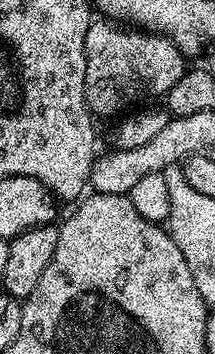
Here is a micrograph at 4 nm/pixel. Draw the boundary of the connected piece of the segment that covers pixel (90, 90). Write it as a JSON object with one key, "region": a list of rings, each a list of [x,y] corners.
{"region":[[[108,18],[100,19],[90,23],[85,35],[85,101],[89,103],[89,111],[94,117],[113,116],[116,112],[121,114],[140,105],[140,100],[149,102],[152,96],[164,97],[179,82],[187,69],[187,56],[168,36],[159,32],[130,30]]]}

